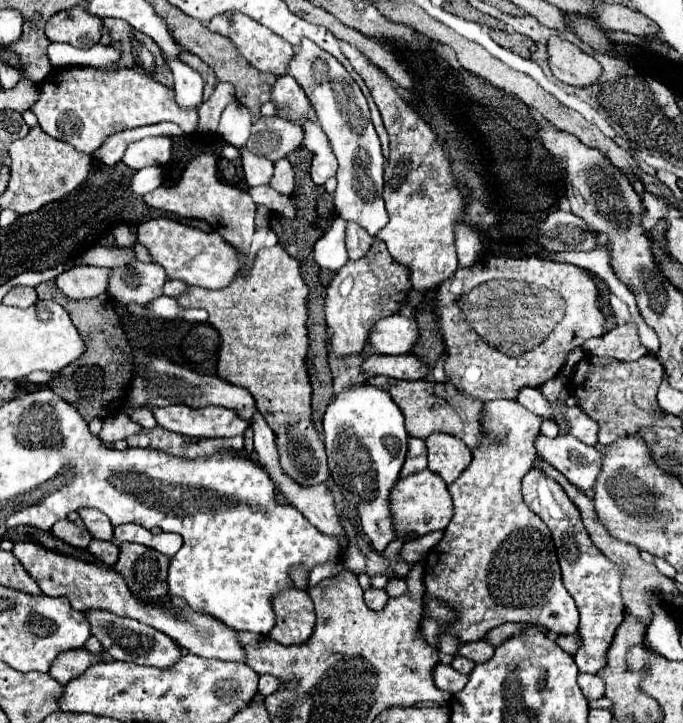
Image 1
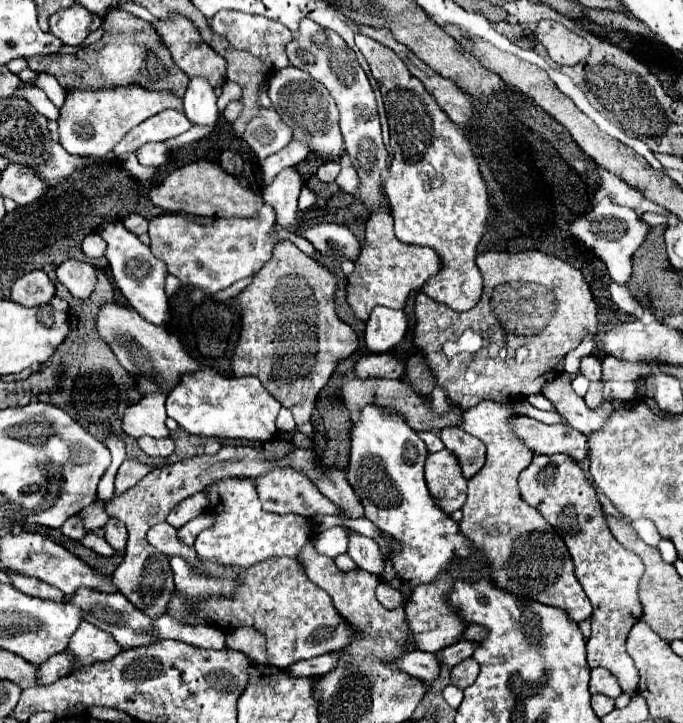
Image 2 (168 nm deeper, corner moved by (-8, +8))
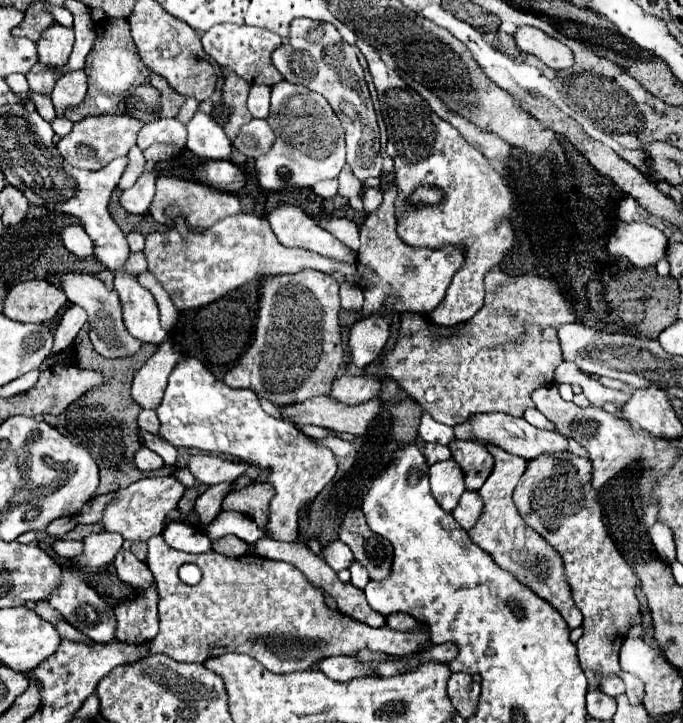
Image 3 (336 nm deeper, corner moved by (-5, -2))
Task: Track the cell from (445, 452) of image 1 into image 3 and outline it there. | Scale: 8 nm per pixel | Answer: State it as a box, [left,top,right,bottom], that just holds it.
[449,440,493,490]

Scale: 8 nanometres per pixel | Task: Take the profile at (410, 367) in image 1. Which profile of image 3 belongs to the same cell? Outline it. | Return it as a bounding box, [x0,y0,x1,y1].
[331,374,381,404]

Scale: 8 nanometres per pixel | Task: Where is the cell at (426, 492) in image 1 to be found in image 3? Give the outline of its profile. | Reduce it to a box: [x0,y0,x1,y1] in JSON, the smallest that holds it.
[429,458,465,512]

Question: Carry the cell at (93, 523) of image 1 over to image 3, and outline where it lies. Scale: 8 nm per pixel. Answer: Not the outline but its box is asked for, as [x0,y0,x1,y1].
[113,548,153,588]

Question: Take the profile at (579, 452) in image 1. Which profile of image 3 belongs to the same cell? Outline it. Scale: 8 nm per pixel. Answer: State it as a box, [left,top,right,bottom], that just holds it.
[467,412,569,460]

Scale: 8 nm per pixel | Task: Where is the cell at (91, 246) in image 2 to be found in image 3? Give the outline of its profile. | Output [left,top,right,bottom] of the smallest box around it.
[61,226,93,260]

